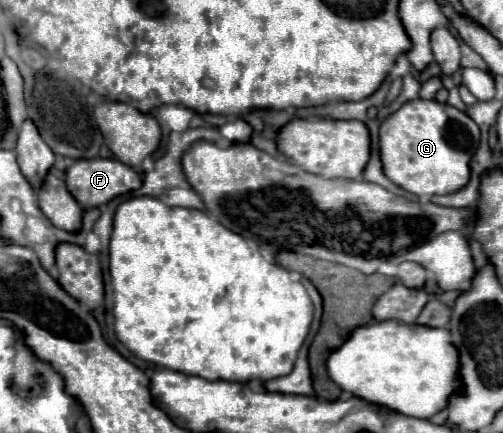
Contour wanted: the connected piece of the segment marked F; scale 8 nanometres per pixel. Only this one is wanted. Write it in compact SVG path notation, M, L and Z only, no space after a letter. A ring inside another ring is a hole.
M94 158L94 160L76 160L68 172L66 172L66 186L72 192L72 196L84 206L84 208L98 208L102 204L108 204L112 198L134 192L142 186L142 176L132 168L118 160L110 158Z

